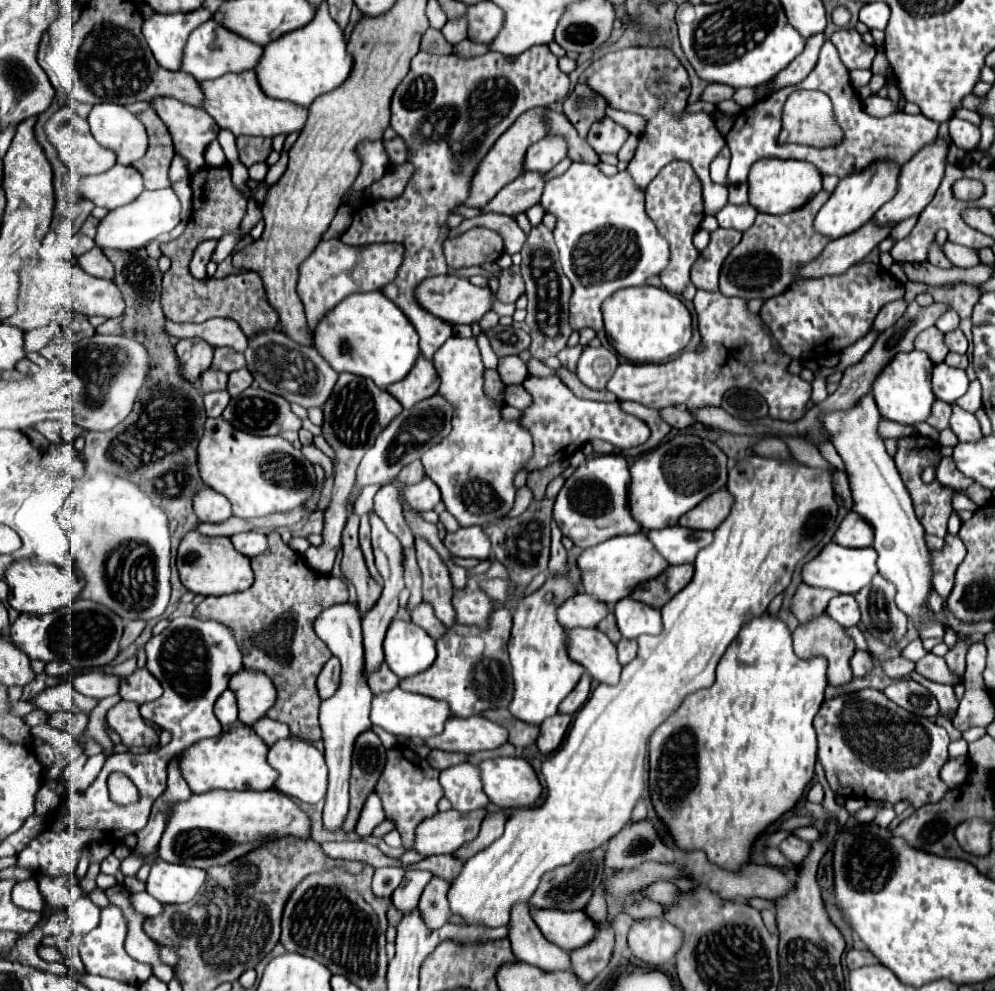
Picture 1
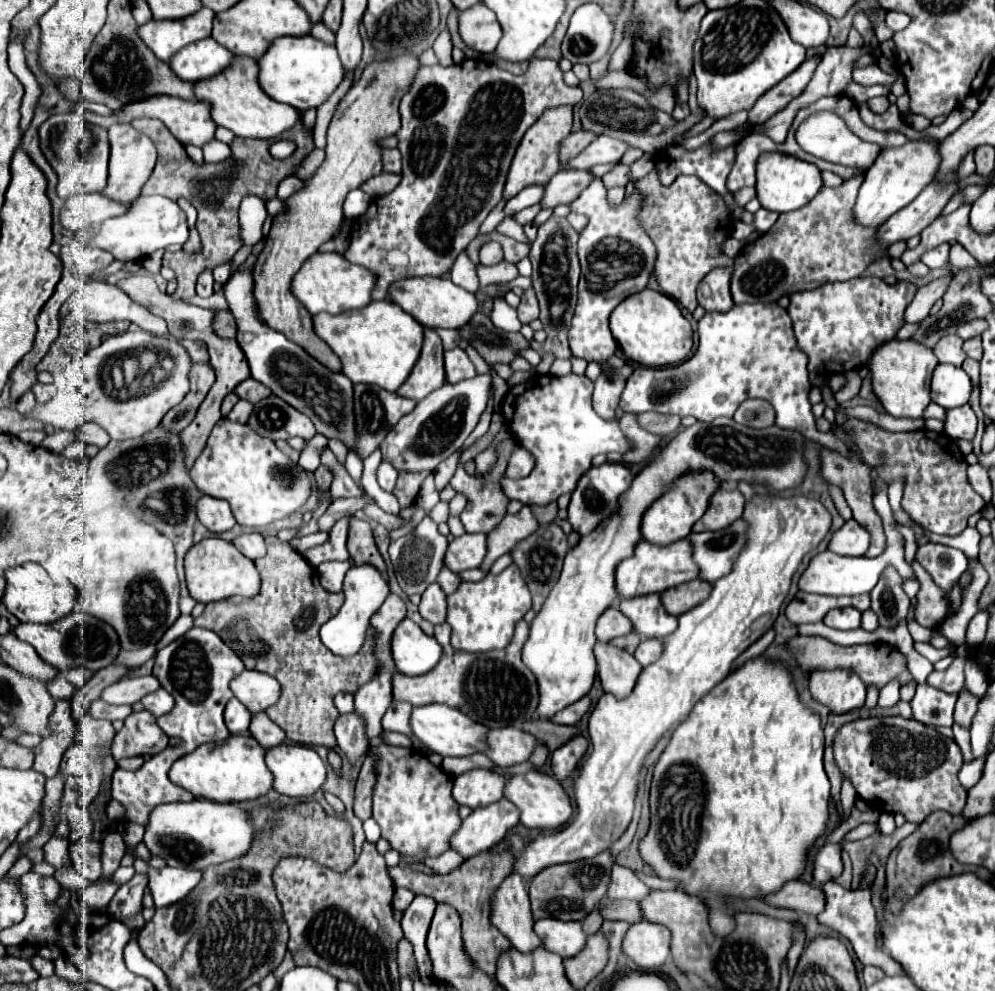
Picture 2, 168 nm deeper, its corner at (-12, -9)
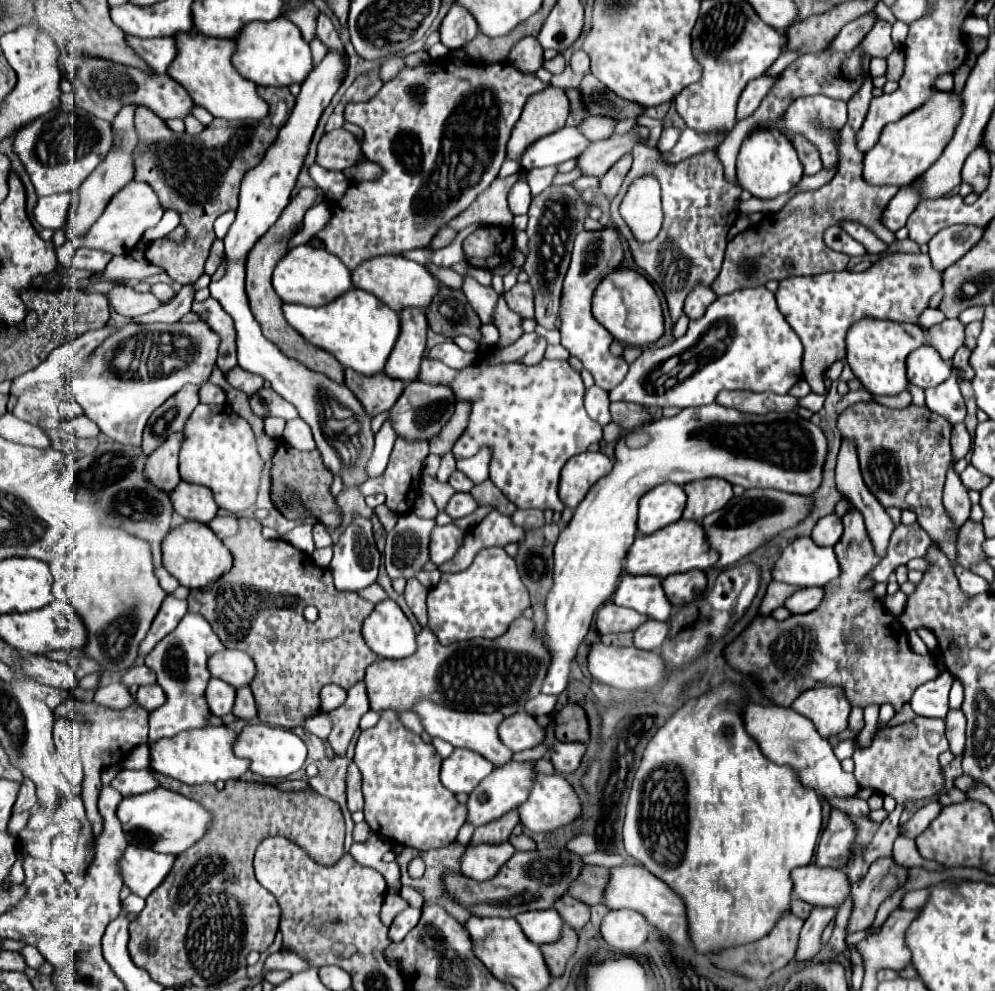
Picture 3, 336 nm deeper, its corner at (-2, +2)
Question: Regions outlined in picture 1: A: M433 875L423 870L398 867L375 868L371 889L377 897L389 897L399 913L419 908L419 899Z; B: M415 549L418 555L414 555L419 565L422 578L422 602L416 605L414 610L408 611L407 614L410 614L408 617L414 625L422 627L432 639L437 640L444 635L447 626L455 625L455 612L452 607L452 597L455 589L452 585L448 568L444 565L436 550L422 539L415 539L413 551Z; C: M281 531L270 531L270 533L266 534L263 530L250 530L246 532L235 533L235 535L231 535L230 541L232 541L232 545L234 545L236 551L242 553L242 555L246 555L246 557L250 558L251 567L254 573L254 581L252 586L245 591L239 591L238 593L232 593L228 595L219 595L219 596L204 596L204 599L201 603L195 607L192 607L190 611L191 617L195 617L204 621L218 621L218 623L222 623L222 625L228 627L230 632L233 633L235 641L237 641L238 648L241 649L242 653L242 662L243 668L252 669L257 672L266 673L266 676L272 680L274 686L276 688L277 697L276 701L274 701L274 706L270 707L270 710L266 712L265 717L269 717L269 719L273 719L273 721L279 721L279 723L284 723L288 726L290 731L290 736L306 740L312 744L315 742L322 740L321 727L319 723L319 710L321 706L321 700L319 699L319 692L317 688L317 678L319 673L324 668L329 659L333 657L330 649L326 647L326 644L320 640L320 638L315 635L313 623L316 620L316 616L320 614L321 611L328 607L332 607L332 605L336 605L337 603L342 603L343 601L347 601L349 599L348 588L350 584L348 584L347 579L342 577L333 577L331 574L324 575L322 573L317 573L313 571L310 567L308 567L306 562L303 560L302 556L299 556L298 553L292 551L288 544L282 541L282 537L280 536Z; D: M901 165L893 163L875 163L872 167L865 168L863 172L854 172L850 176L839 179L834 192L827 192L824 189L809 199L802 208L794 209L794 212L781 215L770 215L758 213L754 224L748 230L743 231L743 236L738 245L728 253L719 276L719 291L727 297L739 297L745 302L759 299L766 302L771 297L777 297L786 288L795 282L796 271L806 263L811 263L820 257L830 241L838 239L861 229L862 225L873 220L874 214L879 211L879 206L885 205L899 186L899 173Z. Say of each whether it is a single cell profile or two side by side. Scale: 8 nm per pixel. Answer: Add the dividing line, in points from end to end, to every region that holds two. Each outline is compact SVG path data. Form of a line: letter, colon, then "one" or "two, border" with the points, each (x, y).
A: two, border (405, 870), (402, 880), (393, 890), (390, 895), (391, 897)
B: two, border (422, 602), (427, 601), (432, 606), (436, 616), (446, 626)
C: two, border (266, 534), (265, 550), (250, 558)
D: two, border (831, 192), (815, 214), (813, 220), (813, 226), (820, 233), (827, 235), (831, 239)

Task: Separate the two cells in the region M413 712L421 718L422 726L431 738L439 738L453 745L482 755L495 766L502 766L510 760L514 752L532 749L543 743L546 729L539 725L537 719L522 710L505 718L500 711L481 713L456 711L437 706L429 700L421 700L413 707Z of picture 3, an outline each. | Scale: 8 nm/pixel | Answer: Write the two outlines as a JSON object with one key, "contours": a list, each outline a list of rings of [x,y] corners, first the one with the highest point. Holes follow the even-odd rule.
{"contours":[[[[421,700],[413,707],[413,712],[421,718],[422,726],[431,738],[439,738],[453,745],[482,755],[495,766],[502,766],[510,760],[514,752],[500,740],[498,728],[505,716],[500,711],[481,713],[471,711],[456,711],[447,707],[437,706],[429,700]]],[[[526,710],[509,715],[498,728],[500,740],[513,752],[538,747],[546,737],[546,729],[536,720]]]]}

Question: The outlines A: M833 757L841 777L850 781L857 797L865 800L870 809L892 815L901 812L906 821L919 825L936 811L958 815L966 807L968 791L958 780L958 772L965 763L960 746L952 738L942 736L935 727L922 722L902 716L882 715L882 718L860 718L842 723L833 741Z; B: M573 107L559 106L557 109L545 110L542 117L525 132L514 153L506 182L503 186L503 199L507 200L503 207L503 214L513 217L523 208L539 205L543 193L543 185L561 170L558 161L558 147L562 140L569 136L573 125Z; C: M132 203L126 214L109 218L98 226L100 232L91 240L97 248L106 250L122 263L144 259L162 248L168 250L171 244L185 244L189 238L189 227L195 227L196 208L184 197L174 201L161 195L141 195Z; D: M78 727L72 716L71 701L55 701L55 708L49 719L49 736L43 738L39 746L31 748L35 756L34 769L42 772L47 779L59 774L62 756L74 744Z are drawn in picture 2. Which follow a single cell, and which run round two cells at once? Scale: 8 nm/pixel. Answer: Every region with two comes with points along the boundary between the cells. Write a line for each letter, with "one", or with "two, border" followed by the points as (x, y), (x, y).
A: one
B: two, border (542, 185), (528, 185), (507, 200)
C: two, border (177, 201), (176, 203), (185, 214), (186, 223), (189, 226)
D: one

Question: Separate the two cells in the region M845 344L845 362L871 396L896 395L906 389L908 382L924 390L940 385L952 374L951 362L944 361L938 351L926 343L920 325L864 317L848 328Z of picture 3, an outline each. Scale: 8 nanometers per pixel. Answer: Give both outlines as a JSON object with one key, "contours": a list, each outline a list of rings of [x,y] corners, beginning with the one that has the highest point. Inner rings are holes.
{"contours":[[[[864,317],[848,328],[845,339],[845,362],[871,396],[896,395],[904,391],[908,384],[905,370],[906,357],[925,343],[925,334],[920,325]]],[[[927,343],[909,353],[905,360],[908,382],[923,390],[943,383],[952,374],[951,368],[951,362],[944,361]]]]}

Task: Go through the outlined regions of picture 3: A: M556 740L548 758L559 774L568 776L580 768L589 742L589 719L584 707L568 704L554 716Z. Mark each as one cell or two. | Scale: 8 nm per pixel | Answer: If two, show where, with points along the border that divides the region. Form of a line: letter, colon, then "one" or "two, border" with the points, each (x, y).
A: two, border (557, 741), (577, 741), (584, 744)

